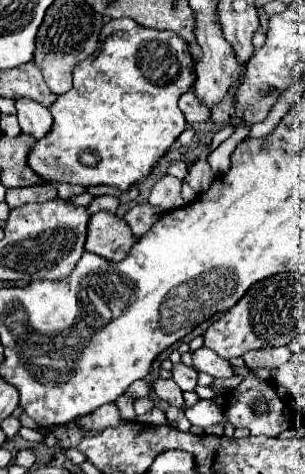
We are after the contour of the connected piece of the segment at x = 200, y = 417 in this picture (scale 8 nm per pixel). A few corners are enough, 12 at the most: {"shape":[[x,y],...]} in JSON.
{"shape":[[201,399],[187,407],[185,415],[193,425],[205,429],[223,423],[225,437],[233,427],[215,401]]}

